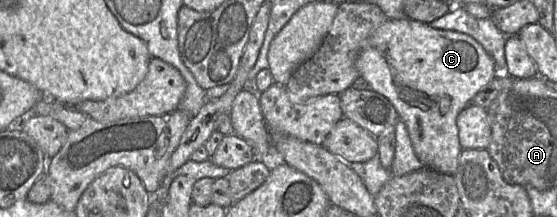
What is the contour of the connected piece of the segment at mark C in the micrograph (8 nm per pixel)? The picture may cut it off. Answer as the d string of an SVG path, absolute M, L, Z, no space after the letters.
M409 18L387 19L366 41L365 46L357 56L356 68L359 77L369 84L370 89L386 97L395 107L399 120L403 121L407 127L415 154L424 167L453 176L458 168L459 156L462 151L458 137L457 117L472 102L474 96L496 77L495 62L482 45L466 34L452 30L437 30L429 24Z

